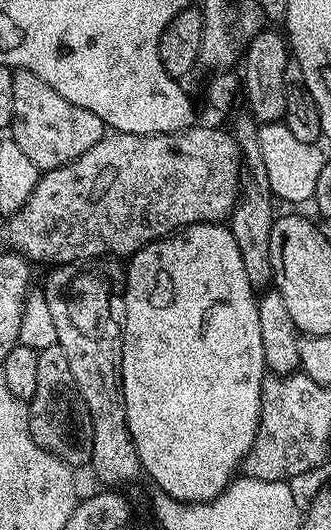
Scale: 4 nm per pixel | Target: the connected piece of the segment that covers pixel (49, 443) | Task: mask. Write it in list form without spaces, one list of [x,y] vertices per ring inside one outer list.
[[[60,346],[38,352],[36,365],[36,393],[29,400],[30,432],[48,453],[70,464],[75,469],[92,460],[92,421],[86,402],[74,380],[76,369],[68,363],[68,353]]]

